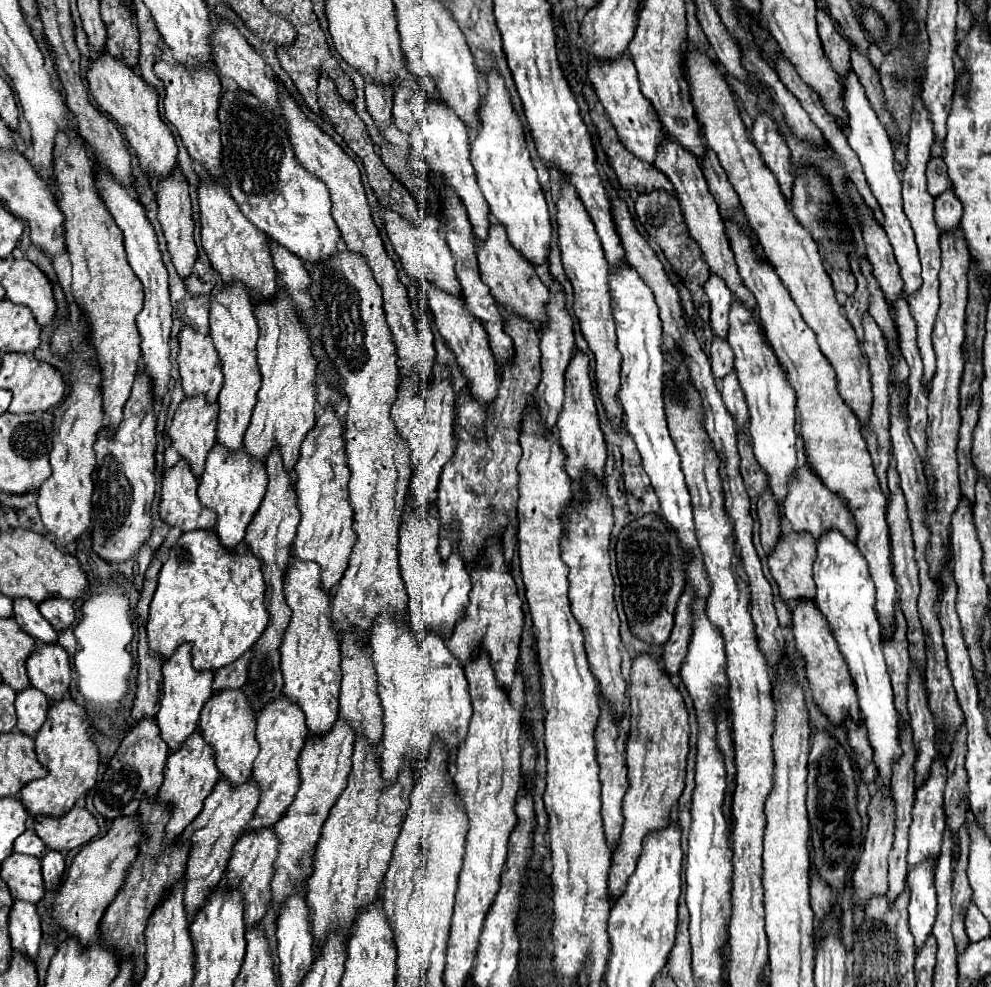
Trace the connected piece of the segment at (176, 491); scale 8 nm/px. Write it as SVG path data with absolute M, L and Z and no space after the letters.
M183 460L163 474L161 518L171 526L183 528L183 532L215 528L215 510L203 508L199 502L197 478L191 474L191 466Z

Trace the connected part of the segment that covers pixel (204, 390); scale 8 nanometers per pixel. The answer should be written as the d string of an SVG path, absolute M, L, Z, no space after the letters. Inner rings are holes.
M183 326L179 332L179 374L187 396L205 394L209 402L215 402L223 388L223 366L211 336L199 334L191 326Z

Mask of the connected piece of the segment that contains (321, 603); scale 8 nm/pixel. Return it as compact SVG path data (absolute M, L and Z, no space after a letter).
M299 558L293 560L295 562L289 564L285 574L285 596L291 608L291 620L283 632L281 642L281 672L285 678L283 694L295 704L299 704L305 712L309 734L323 734L333 726L339 710L337 700L341 686L341 642L339 638L335 638L335 634L331 634L331 618L327 618L331 594L323 594L323 590L319 590L319 566L315 566L315 562L299 562Z

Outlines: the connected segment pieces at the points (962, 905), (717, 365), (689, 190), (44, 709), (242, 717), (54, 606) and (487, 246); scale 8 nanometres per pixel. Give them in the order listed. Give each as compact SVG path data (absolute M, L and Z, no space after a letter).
M963 824L959 830L959 856L953 868L953 898L951 898L951 906L955 910L953 936L955 936L955 946L959 954L963 954L965 948L969 946L969 940L965 936L967 934L965 912L967 912L967 906L973 902L973 890L967 878L967 858L969 858L969 834L967 834L967 824Z
M719 336L713 338L711 370L717 380L721 380L725 374L729 374L733 370L733 354L731 354L731 346L729 346L727 338L719 338Z
M661 130L661 138L663 138L663 154L659 154L659 158L655 158L655 166L659 170L663 170L667 174L667 178L671 180L675 192L677 192L677 198L681 202L681 210L683 210L683 216L685 216L685 222L687 222L687 228L689 228L689 236L693 240L699 242L701 246L701 252L705 256L705 262L709 266L711 272L719 274L729 290L753 312L757 312L757 302L755 302L755 296L751 294L751 290L747 290L743 286L743 280L739 278L739 272L737 272L737 264L735 264L735 258L733 258L733 252L729 248L729 242L727 242L727 236L725 236L725 226L723 226L723 220L719 216L719 210L715 206L715 200L707 188L707 182L705 182L705 176L699 168L699 162L695 158L695 154L691 154L691 150L683 150L683 146L675 146L675 142L669 142L671 140L671 134L665 134L665 130Z
M29 686L17 694L15 710L17 710L17 730L27 736L35 736L41 730L43 722L47 720L49 700L41 690Z
M229 688L215 692L201 710L199 728L203 730L205 740L215 748L217 768L221 776L227 776L233 784L241 784L249 780L253 770L253 760L259 754L259 744L255 742L255 712L251 710L251 702L247 702L247 694L241 688Z
M49 598L39 606L41 614L51 622L51 626L57 632L65 632L67 628L73 626L75 622L75 610L73 604L67 600L59 600L59 598Z
M491 222L489 226L489 236L485 240L475 238L475 248L477 248L477 260L479 260L479 272L481 280L491 288L493 298L505 306L507 310L513 310L515 314L527 318L529 322L537 322L535 326L541 326L545 320L545 304L549 298L547 286L539 280L535 268L527 258L507 242L507 230L499 226L499 222Z

